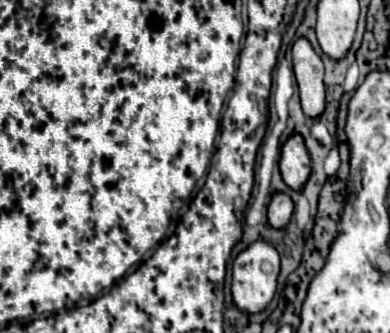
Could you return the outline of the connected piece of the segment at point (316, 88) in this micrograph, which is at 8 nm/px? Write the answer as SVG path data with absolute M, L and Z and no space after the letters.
M297 39L293 45L293 69L299 85L303 113L311 119L319 119L325 111L323 61L307 39Z

